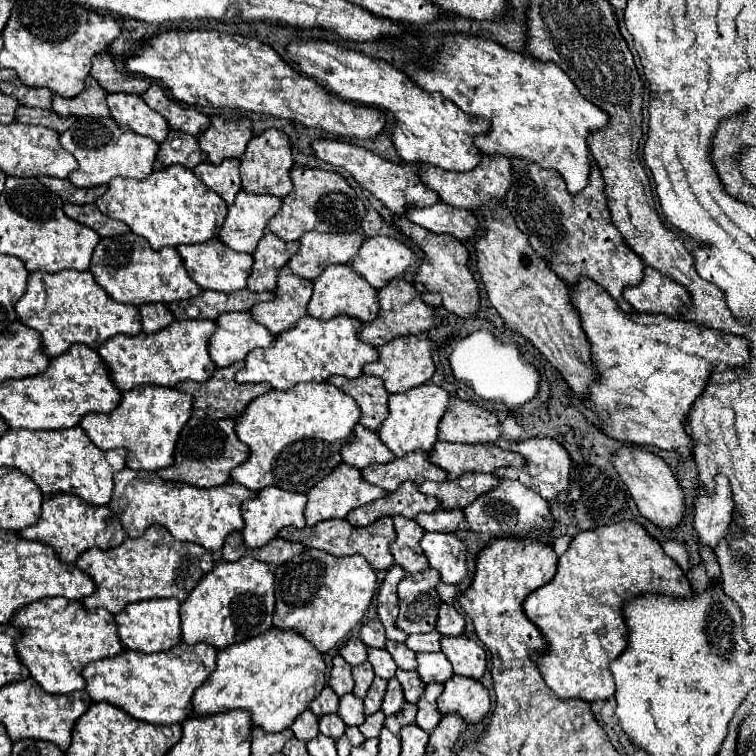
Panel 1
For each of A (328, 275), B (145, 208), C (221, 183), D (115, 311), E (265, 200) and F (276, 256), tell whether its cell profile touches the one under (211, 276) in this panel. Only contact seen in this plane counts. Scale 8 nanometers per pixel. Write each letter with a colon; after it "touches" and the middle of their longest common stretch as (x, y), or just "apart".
A: apart
B: touches (196, 243)
C: apart
D: apart
E: touches (232, 249)
F: touches (249, 269)

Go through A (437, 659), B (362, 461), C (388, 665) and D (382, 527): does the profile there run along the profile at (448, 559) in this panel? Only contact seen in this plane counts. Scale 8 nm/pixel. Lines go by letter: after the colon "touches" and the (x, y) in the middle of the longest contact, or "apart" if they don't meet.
A: apart
B: apart
C: apart
D: apart

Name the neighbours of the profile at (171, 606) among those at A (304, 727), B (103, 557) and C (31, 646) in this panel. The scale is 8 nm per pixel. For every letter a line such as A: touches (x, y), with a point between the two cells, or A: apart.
A: apart
B: touches (146, 600)
C: touches (117, 633)

